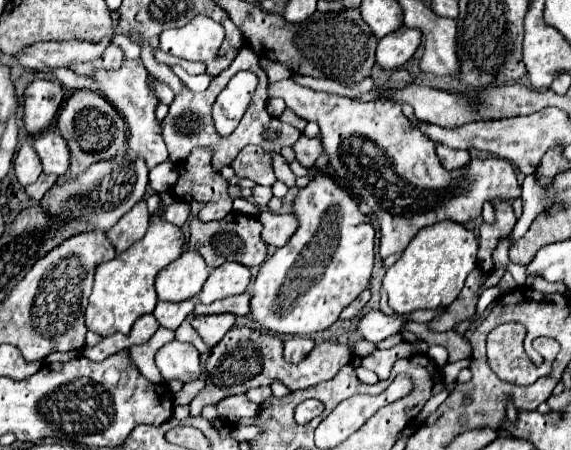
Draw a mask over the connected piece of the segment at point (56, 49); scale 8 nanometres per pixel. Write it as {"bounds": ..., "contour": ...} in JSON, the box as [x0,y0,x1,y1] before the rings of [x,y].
{"bounds":[16,38,111,71],"contour":[[[103,38],[98,45],[88,41],[50,41],[34,43],[26,47],[26,57],[16,57],[18,65],[30,67],[36,71],[50,71],[58,67],[68,67],[72,61],[90,61],[102,55],[111,38]]]}

